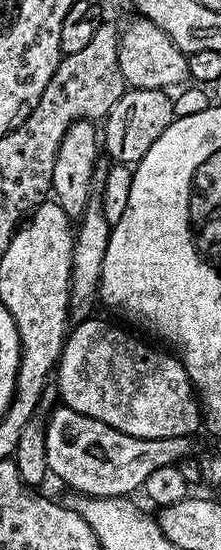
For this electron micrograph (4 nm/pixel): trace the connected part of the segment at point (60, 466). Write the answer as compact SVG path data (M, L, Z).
M62 405L56 406L57 409L52 413L48 419L45 419L45 426L43 429L43 444L45 445L45 457L47 458L47 470L52 476L56 475L61 482L67 487L72 487L75 491L80 491L83 497L90 497L92 499L118 499L120 497L131 497L134 496L134 491L138 492L144 485L145 481L149 481L151 474L156 469L165 469L166 467L174 467L176 464L187 456L194 456L195 450L195 439L189 435L182 435L181 437L133 437L129 433L121 433L121 429L113 429L109 425L105 425L105 421L97 421L93 417L88 415L82 415L77 413L73 409L64 407Z

